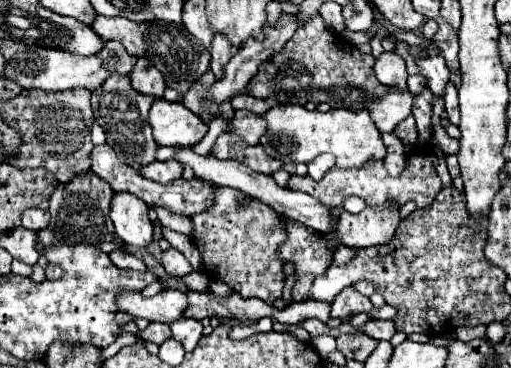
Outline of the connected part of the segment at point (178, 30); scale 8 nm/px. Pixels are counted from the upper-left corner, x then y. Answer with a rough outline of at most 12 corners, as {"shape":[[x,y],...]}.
{"shape":[[96,16],[104,40],[150,60],[178,94],[210,70],[182,24]]}

